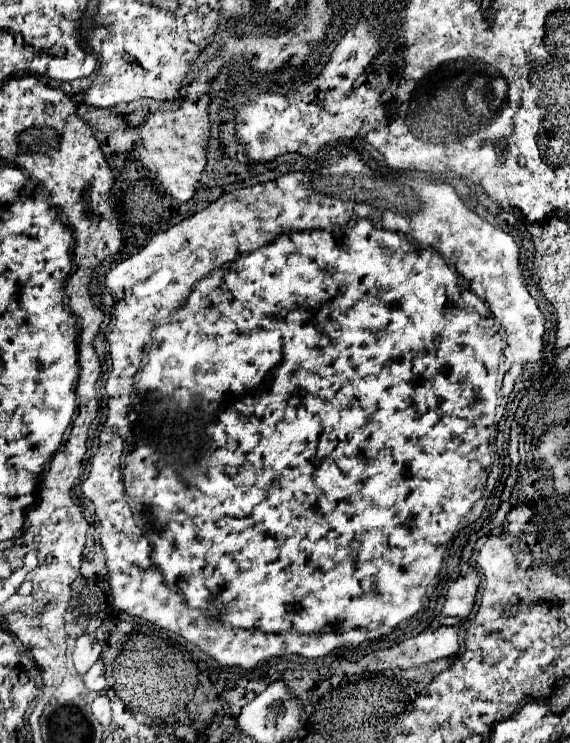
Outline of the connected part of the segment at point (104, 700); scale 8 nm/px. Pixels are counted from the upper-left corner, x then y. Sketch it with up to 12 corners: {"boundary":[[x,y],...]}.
{"boundary":[[97,696],[93,716],[101,726],[111,722],[111,704],[107,696]]}

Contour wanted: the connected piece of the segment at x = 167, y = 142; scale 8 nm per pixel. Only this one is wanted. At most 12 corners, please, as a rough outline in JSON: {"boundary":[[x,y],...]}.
{"boundary":[[209,100],[137,126],[139,160],[177,202],[207,164]]}

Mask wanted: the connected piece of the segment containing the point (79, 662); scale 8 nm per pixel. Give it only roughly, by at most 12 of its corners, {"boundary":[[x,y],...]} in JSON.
{"boundary":[[93,636],[75,642],[73,664],[85,674],[101,654]]}

